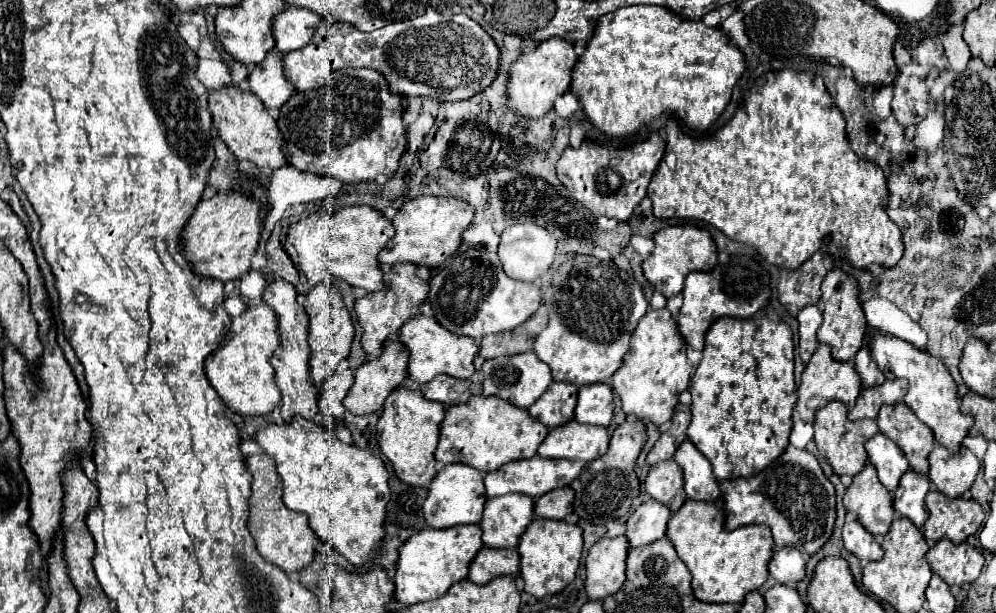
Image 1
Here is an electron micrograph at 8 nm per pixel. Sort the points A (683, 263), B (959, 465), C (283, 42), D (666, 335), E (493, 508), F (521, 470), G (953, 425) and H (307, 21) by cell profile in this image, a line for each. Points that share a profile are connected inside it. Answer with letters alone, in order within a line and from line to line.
A
B
C H
D
E
F
G

